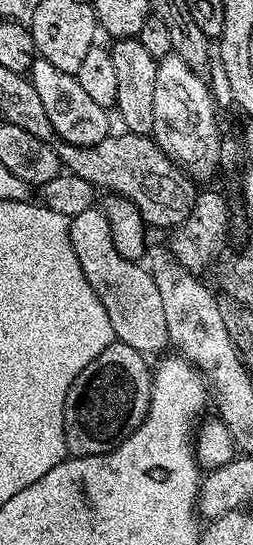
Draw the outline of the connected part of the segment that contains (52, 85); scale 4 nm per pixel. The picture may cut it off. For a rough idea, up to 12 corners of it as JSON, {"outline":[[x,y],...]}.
{"outline":[[33,60],[31,78],[54,136],[90,147],[110,112],[76,75]]}

